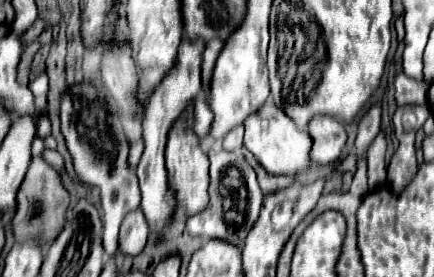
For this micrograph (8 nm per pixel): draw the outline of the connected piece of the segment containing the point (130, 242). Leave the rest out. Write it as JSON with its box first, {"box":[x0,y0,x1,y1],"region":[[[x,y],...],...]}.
{"box":[118,209,148,257],"region":[[[136,209],[134,213],[128,213],[126,219],[122,221],[118,249],[122,255],[136,257],[144,251],[146,239],[148,239],[148,223],[144,219],[142,209]]]}

